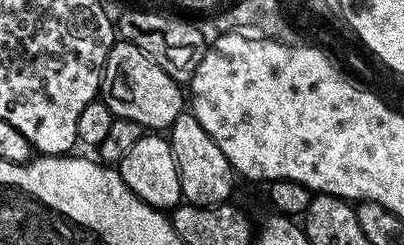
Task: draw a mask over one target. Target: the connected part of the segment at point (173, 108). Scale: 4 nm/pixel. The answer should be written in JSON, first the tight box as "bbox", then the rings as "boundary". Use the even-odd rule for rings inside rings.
{"bbox":[101,41,185,129],"boundary":[[[117,41],[109,49],[109,57],[103,66],[101,101],[116,119],[137,121],[137,125],[145,129],[170,128],[174,119],[185,111],[184,88],[137,45],[124,41]]]}

